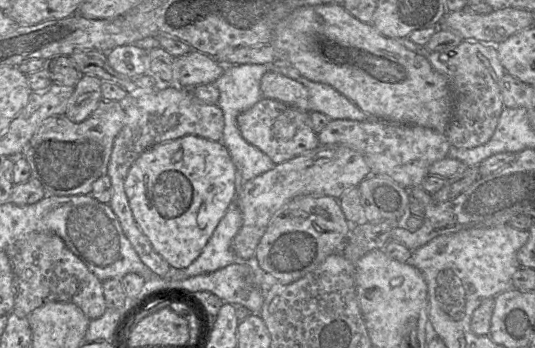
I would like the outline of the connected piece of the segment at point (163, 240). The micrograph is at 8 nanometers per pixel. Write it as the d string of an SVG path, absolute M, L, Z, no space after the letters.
M187 135L143 152L129 169L124 189L133 217L172 269L191 265L236 200L237 169L222 141Z

